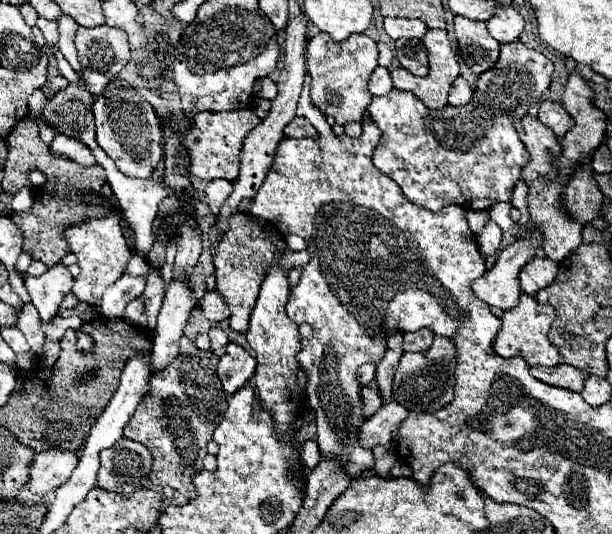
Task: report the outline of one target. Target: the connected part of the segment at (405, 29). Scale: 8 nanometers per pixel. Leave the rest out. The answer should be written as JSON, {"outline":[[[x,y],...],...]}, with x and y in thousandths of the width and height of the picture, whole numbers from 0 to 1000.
{"outline":[[[627,34],[627,54],[642,75],[649,71],[691,71],[698,60],[698,49],[685,37],[668,34]]]}

